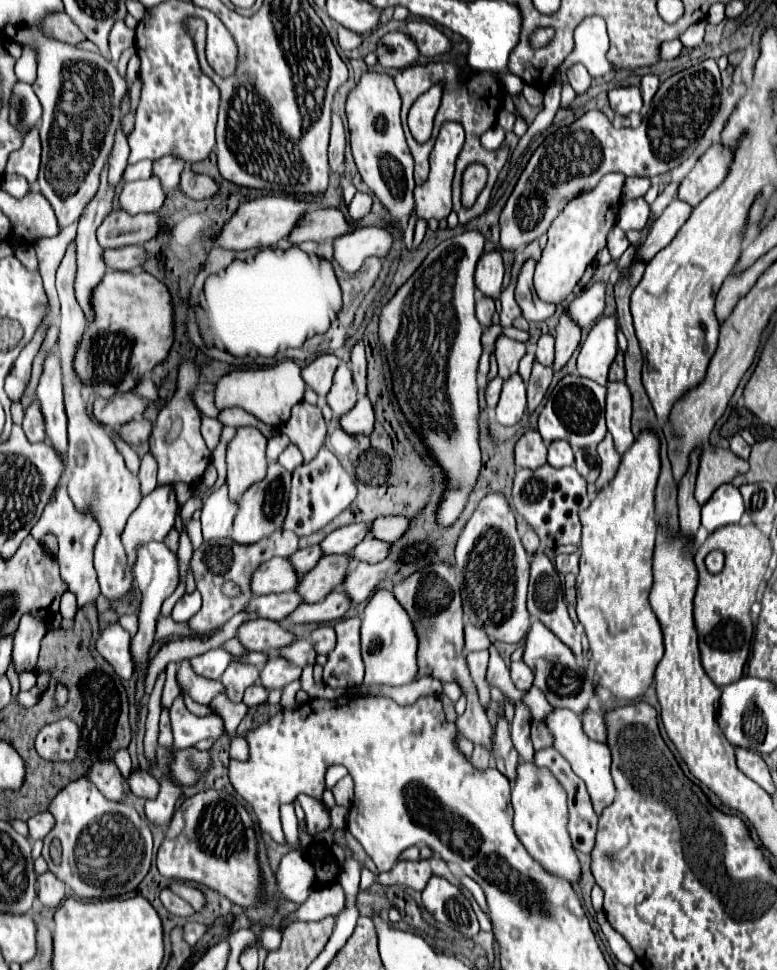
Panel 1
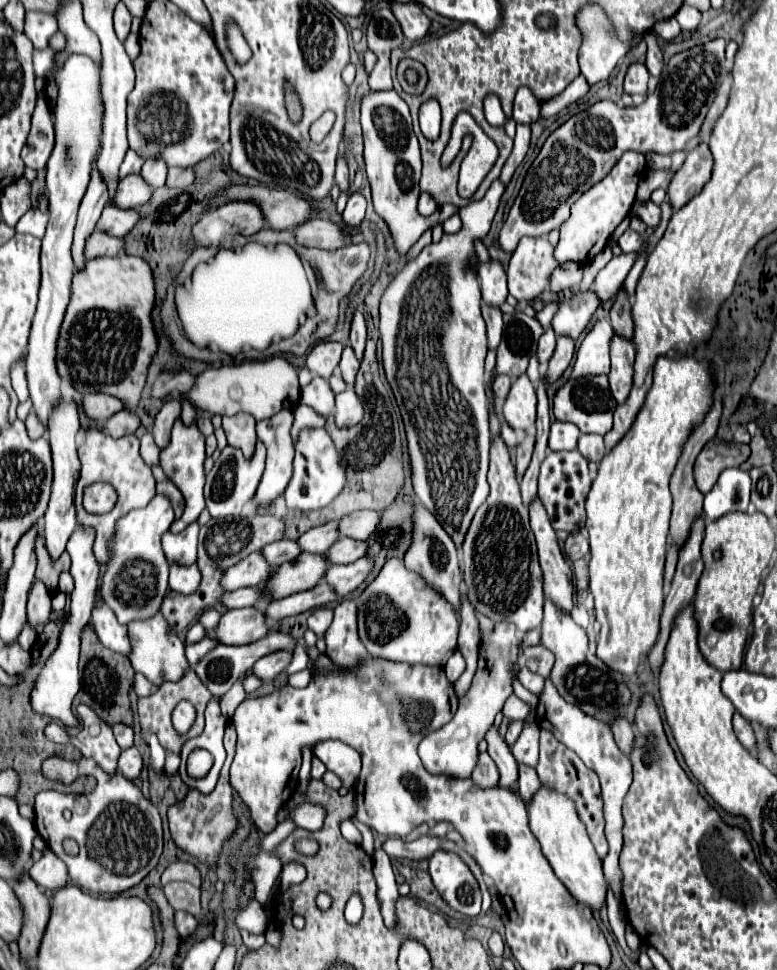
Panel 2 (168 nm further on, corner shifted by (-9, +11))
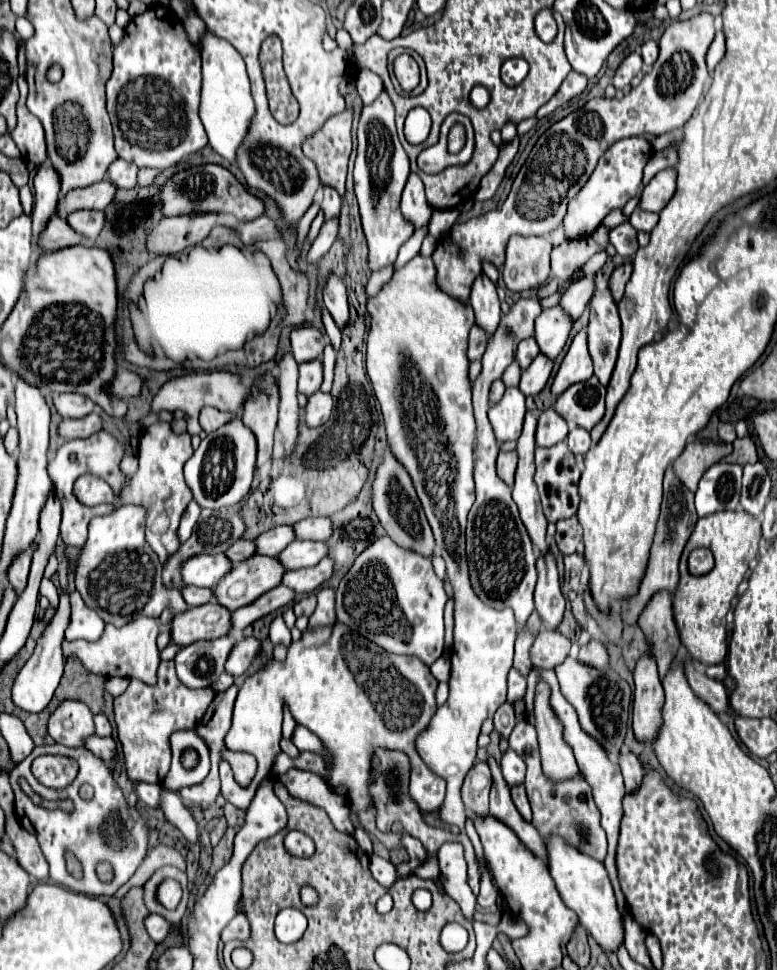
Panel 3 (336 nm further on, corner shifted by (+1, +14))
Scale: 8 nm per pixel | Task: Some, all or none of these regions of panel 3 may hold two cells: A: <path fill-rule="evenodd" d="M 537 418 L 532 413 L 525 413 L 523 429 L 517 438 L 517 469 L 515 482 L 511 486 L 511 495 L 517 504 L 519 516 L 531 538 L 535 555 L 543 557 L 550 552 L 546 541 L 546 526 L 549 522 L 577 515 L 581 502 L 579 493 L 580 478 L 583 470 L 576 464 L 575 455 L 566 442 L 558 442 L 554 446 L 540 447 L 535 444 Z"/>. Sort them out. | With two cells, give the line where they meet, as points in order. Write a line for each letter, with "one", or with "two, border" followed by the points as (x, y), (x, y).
A: two, border (537, 446), (534, 449), (532, 481), (536, 487), (542, 513), (548, 522)

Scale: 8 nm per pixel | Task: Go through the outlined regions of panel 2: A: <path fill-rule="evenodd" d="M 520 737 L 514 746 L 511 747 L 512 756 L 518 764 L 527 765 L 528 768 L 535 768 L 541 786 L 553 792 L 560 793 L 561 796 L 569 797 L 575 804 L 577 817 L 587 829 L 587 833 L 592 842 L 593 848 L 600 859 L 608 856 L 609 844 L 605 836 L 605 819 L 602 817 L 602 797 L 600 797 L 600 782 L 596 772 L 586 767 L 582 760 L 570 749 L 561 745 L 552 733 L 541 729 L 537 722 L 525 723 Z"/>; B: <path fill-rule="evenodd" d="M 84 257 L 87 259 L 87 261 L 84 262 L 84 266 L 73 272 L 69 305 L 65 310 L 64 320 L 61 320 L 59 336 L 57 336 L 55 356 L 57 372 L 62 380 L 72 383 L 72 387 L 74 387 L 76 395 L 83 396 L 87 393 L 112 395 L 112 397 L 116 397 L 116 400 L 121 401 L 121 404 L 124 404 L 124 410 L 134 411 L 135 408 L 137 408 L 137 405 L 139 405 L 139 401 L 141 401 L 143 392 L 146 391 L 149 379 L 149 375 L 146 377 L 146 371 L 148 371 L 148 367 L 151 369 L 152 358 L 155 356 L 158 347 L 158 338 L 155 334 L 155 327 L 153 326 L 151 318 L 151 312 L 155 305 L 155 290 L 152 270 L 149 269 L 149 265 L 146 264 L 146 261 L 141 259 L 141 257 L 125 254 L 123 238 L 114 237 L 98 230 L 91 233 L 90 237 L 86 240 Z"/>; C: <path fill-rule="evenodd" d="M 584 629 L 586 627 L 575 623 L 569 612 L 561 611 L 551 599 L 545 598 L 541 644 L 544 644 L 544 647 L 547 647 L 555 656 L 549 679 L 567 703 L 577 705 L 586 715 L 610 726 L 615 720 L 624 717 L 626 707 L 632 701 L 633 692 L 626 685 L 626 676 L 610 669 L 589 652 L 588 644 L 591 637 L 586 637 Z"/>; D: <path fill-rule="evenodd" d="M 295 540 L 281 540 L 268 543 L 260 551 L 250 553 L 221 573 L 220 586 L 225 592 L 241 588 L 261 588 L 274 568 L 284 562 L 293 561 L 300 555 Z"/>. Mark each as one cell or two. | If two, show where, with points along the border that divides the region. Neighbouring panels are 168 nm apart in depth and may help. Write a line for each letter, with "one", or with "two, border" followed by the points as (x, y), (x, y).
A: two, border (541, 729), (538, 736), (538, 759), (535, 768)
B: two, border (124, 254), (93, 256), (87, 259)
C: one
D: two, border (260, 551), (260, 556), (272, 570)

